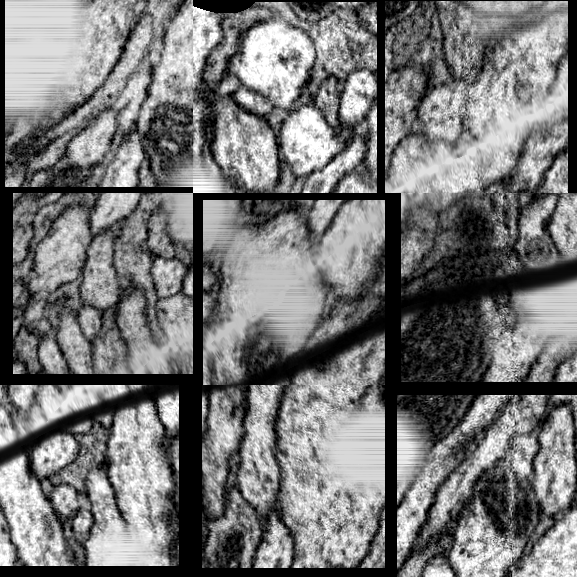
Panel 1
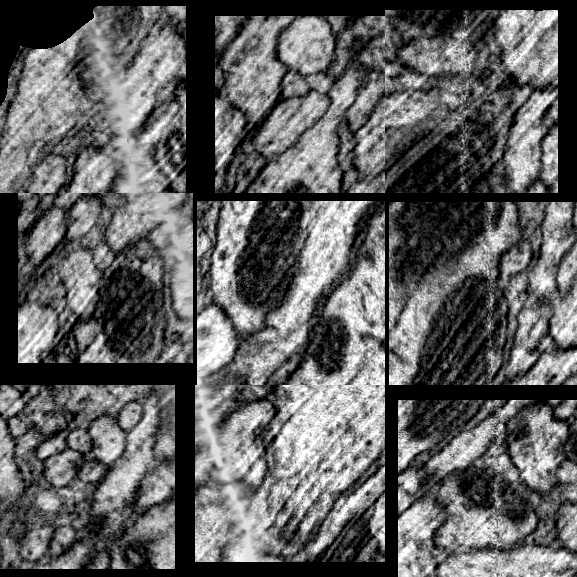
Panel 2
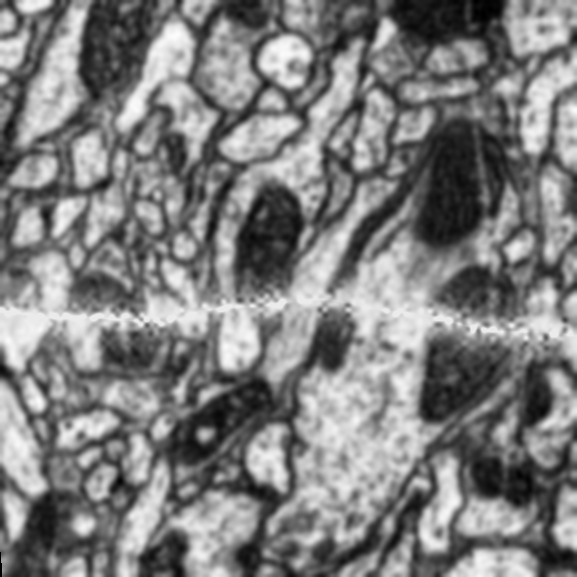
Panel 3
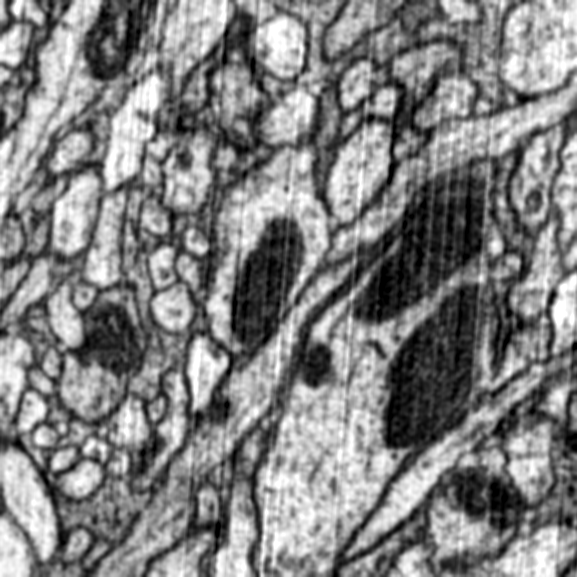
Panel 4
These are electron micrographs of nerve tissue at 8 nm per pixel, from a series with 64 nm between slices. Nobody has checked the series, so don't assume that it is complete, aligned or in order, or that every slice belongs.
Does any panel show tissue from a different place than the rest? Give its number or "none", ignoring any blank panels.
none

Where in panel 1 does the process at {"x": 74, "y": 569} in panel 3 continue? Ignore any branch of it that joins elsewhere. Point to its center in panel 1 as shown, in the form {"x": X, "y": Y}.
{"x": 64, "y": 499}

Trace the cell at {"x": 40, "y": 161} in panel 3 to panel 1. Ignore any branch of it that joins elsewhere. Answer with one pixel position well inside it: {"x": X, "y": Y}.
{"x": 85, "y": 151}

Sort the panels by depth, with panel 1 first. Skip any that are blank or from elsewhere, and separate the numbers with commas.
1, 4, 2, 3

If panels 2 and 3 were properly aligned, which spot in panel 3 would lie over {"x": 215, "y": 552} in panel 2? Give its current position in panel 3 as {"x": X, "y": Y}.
{"x": 211, "y": 559}

